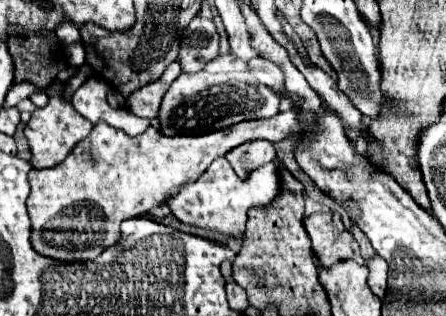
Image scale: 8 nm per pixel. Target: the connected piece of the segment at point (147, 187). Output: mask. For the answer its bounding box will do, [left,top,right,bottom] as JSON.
[27,107,317,259]

